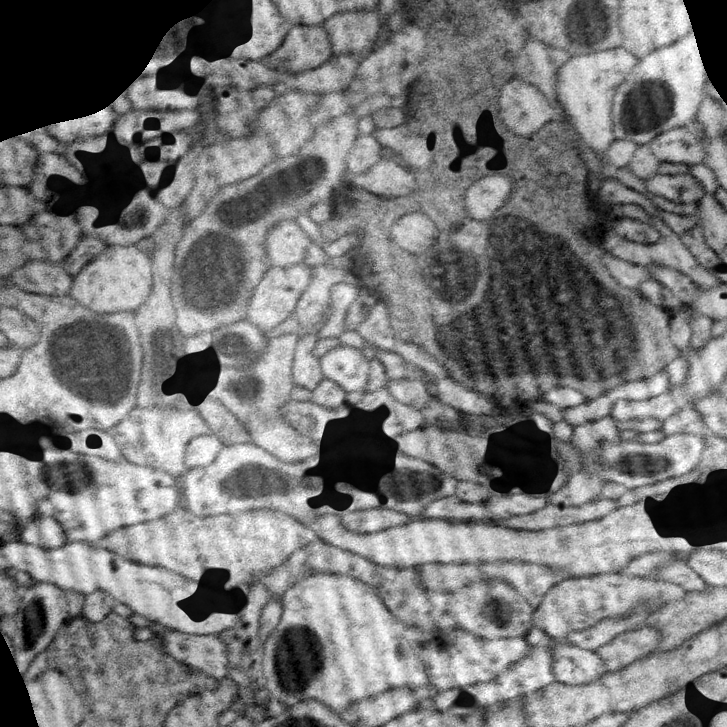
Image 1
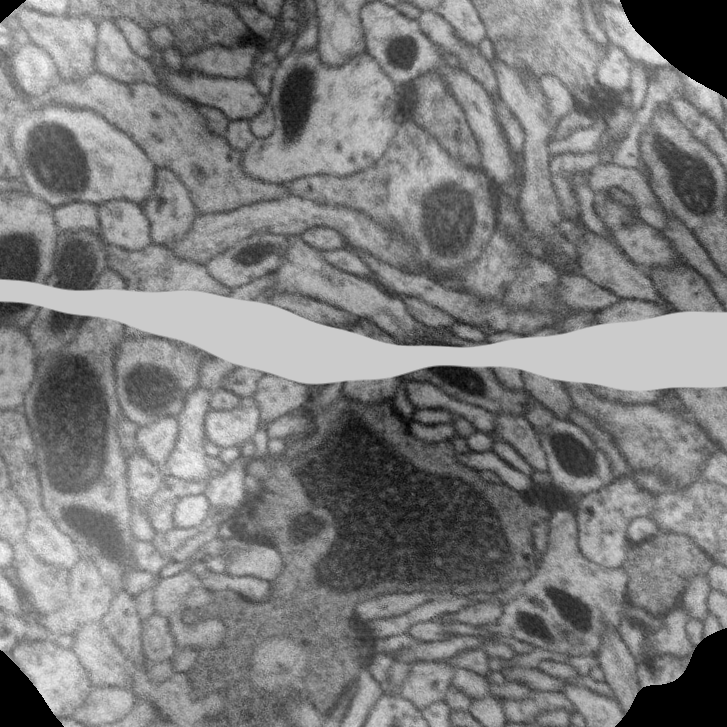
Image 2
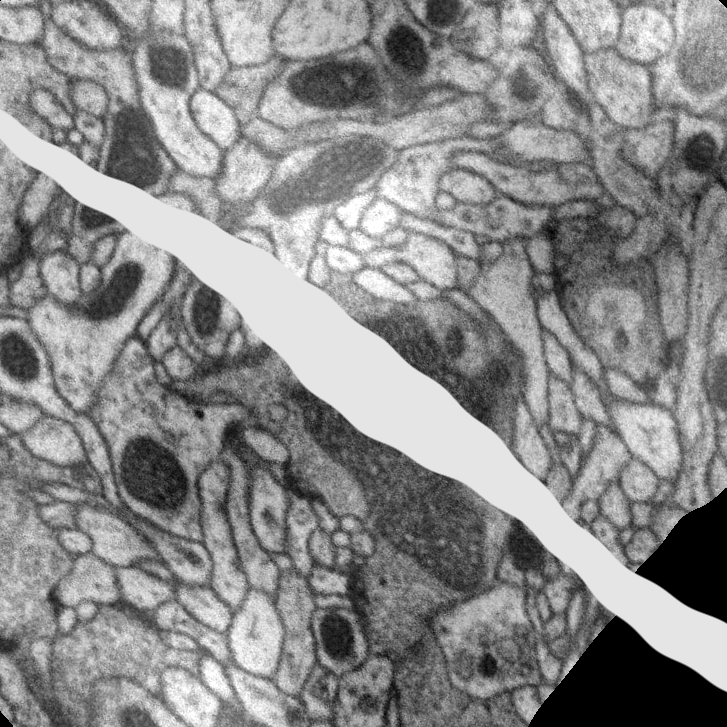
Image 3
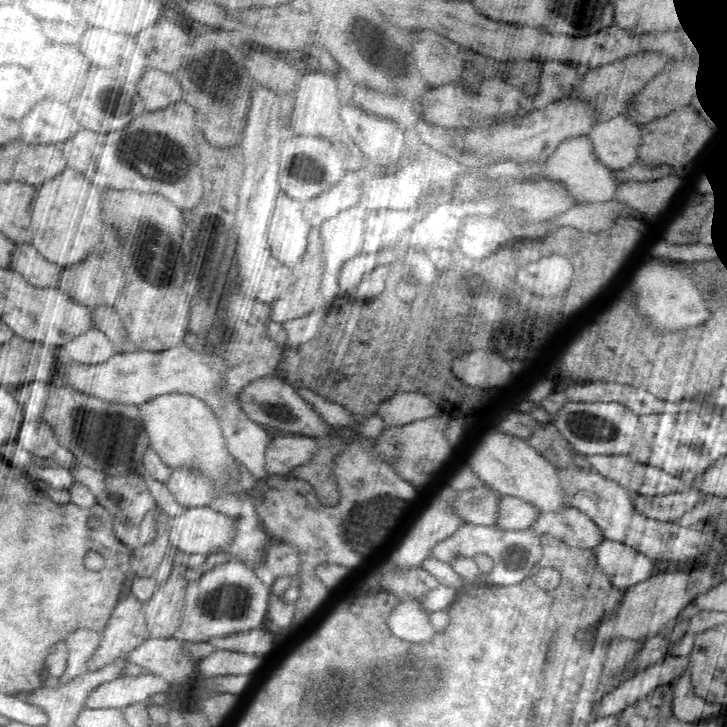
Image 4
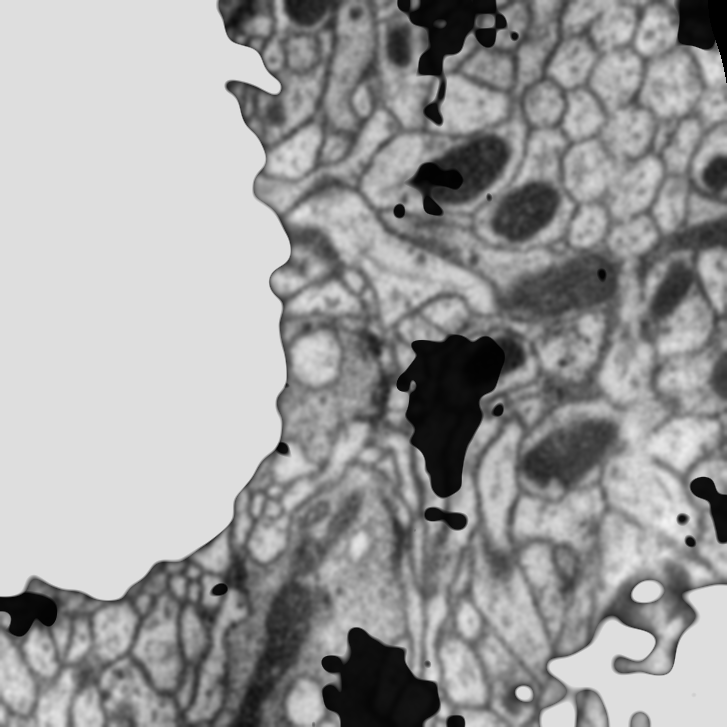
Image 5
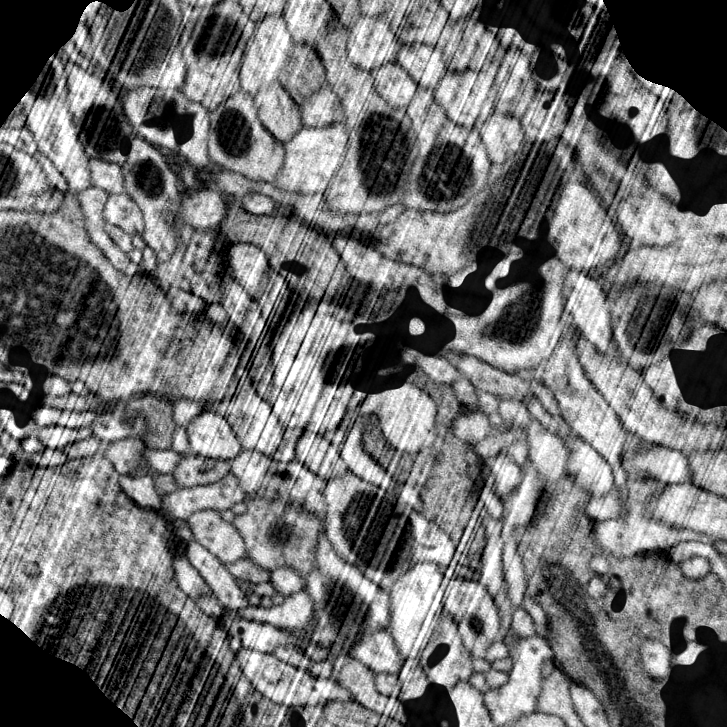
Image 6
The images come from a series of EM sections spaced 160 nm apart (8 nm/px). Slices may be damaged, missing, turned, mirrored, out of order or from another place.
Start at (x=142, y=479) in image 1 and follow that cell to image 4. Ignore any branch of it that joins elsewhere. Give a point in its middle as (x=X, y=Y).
(x=134, y=378)

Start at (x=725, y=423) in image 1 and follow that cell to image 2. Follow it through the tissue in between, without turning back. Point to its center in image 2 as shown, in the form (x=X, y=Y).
(x=713, y=517)

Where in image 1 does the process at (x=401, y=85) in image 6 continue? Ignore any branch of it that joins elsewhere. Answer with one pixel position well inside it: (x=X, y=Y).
(x=40, y=276)

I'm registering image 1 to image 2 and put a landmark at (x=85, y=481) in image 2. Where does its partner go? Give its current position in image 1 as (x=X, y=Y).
(x=244, y=247)

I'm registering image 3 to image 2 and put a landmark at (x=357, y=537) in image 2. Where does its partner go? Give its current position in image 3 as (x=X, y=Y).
(x=475, y=365)

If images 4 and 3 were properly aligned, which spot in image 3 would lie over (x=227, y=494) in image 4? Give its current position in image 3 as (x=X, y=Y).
(x=115, y=329)

